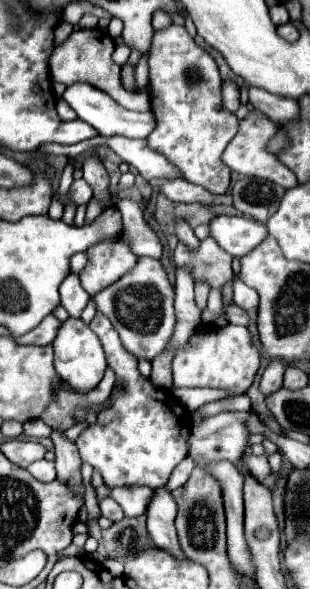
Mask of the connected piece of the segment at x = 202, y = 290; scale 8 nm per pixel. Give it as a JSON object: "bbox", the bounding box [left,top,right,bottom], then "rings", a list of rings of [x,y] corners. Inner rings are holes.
{"bbox":[194,280,210,310],"rings":[[[196,280],[196,282],[194,282],[194,288],[196,288],[196,304],[204,310],[204,308],[206,308],[206,298],[208,298],[210,286],[208,286],[206,280]]]}

